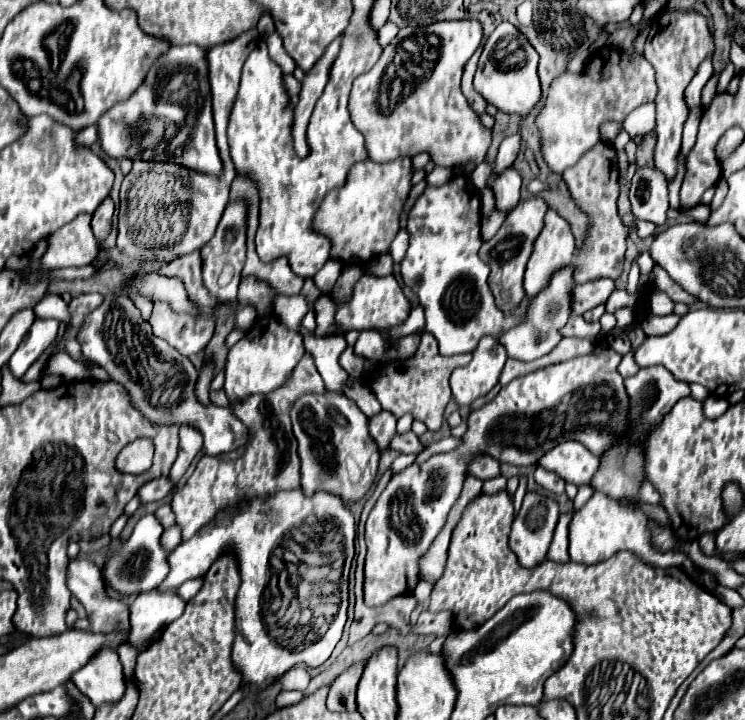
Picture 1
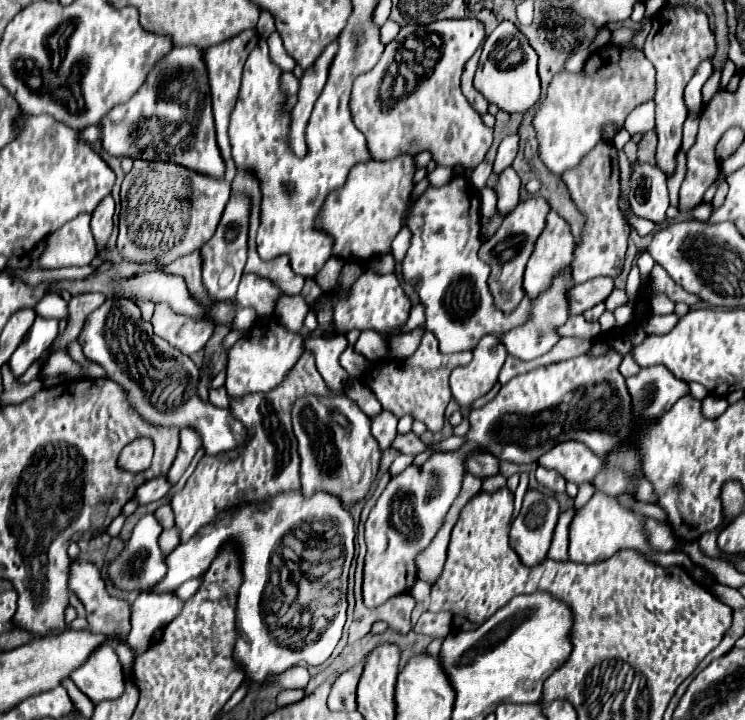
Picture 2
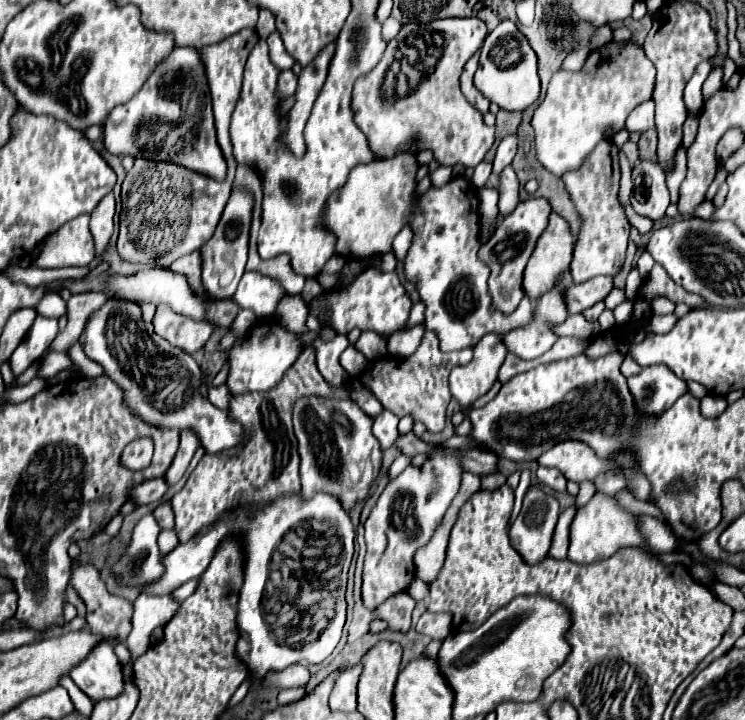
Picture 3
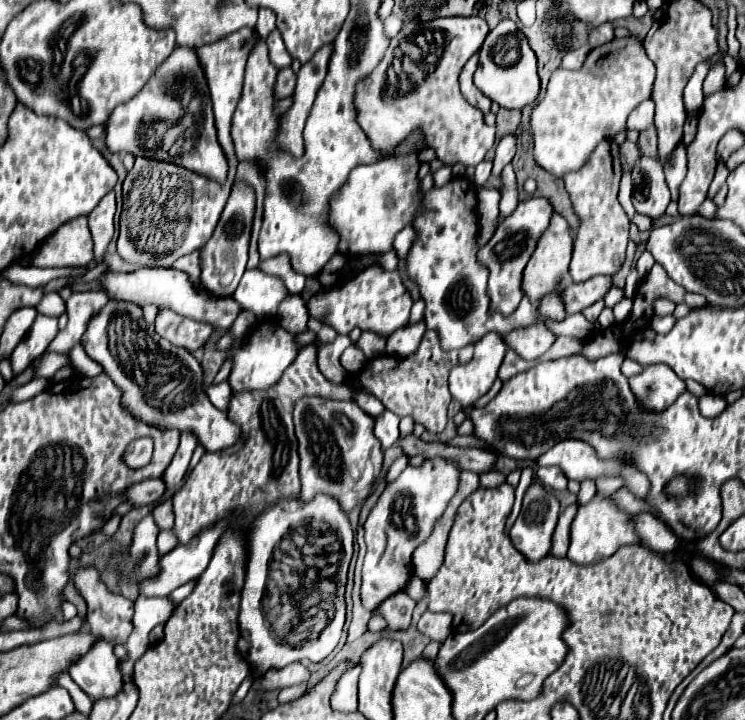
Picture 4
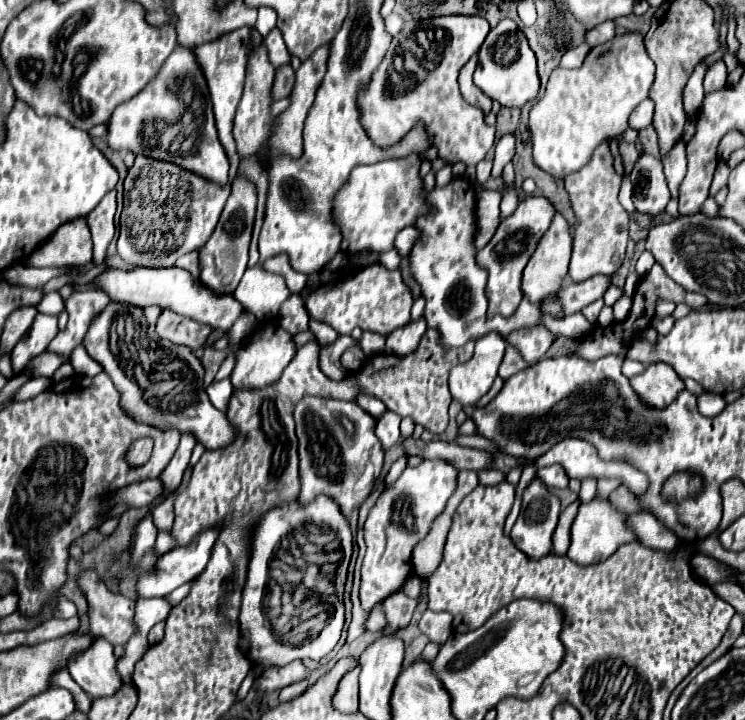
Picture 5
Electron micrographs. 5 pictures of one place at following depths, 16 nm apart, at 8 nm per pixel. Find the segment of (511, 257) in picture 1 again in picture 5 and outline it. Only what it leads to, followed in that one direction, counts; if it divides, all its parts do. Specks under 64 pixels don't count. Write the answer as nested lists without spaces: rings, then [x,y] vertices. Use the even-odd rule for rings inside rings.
[[[530,196],[530,198],[522,200],[518,204],[516,212],[500,222],[492,240],[476,254],[478,264],[488,270],[486,294],[490,300],[490,308],[488,308],[490,316],[494,316],[494,314],[510,316],[518,308],[518,304],[522,300],[522,288],[520,288],[522,270],[524,270],[526,262],[530,260],[532,252],[536,250],[540,236],[548,230],[554,214],[556,214],[554,206],[550,204],[550,200],[546,200],[542,196]]]

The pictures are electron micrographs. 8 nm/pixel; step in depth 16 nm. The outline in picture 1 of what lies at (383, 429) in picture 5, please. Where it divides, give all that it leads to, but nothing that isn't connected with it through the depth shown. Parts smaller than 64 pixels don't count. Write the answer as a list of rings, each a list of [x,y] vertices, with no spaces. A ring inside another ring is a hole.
[[[380,412],[376,416],[370,416],[368,418],[368,432],[376,440],[380,450],[386,450],[388,442],[396,434],[396,416],[392,416],[390,412]]]

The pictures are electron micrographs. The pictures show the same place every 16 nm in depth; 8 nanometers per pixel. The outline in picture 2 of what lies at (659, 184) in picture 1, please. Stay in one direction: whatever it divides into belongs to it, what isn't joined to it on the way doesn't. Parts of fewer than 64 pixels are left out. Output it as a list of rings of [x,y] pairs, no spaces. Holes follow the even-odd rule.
[[[638,164],[632,174],[630,206],[638,218],[662,224],[668,210],[668,188],[666,176],[654,164]]]

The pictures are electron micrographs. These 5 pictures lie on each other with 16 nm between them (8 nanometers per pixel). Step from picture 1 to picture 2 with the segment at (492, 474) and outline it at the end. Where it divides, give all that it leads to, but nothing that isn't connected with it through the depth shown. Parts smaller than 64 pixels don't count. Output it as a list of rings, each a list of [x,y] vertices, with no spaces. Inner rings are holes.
[[[472,454],[468,458],[468,472],[478,476],[478,478],[490,478],[490,476],[496,476],[500,470],[498,470],[498,460],[494,456],[488,456],[488,454]]]

